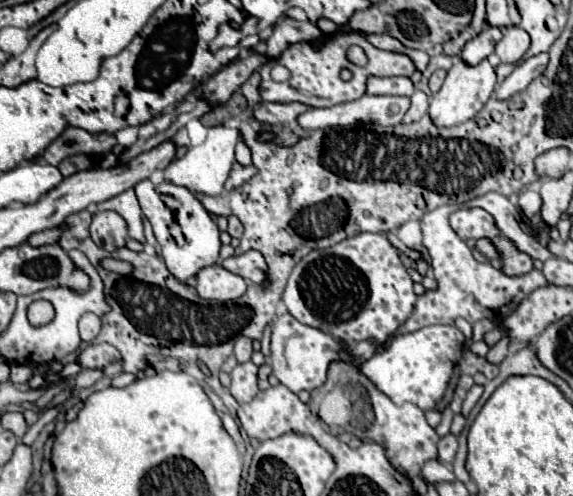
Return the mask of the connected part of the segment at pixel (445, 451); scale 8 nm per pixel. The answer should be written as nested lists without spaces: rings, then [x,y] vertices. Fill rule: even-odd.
[[[447,434],[445,438],[439,440],[437,448],[439,448],[439,456],[437,456],[437,460],[449,466],[449,464],[453,462],[453,458],[455,458],[455,452],[457,452],[457,438],[455,438],[453,434]]]

